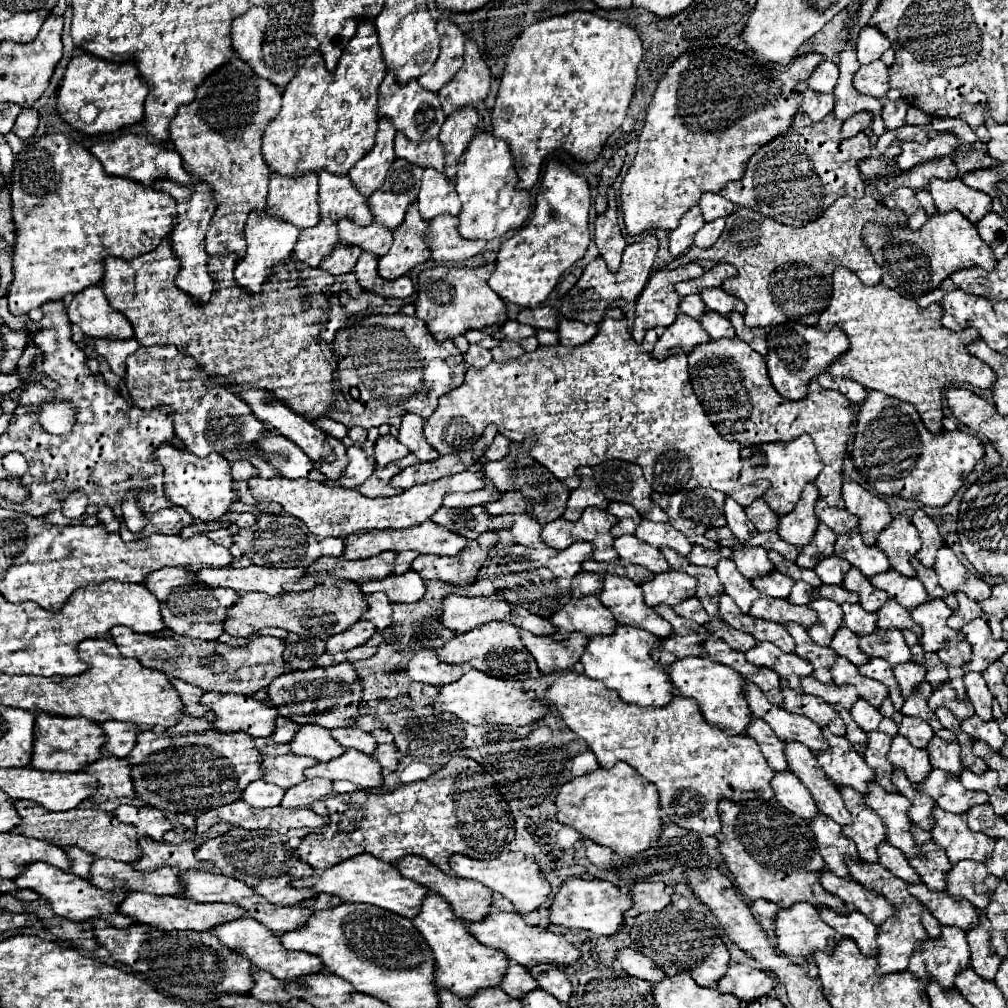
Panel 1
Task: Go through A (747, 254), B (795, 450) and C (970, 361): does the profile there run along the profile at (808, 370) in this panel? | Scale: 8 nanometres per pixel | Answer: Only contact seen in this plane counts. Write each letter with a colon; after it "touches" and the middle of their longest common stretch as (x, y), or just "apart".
A: touches (804, 324)
B: apart
C: touches (843, 333)

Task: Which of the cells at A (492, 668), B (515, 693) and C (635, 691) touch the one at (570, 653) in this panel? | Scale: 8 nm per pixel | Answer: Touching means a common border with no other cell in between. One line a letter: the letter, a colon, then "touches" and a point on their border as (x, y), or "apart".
A: touches (530, 653)
B: apart
C: touches (584, 649)

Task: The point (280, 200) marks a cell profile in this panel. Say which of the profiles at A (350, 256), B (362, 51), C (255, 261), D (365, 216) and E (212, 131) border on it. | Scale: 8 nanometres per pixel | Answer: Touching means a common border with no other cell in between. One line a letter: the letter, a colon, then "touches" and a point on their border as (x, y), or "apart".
A: apart
B: touches (294, 177)
C: touches (282, 220)
D: touches (317, 197)
E: touches (267, 192)

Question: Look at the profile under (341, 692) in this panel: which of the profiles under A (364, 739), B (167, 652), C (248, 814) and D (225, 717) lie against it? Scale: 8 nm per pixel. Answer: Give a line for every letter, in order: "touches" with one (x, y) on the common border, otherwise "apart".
A: touches (341, 727)
B: touches (276, 677)
C: apart
D: touches (275, 706)

